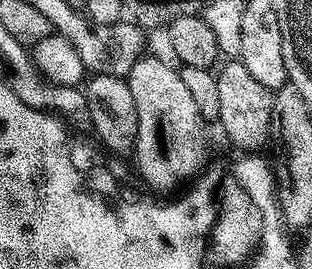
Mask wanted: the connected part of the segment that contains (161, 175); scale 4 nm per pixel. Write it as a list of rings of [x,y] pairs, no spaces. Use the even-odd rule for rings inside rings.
[[[140,56],[139,61],[127,72],[126,79],[129,91],[133,91],[133,103],[137,107],[137,139],[133,150],[135,165],[139,173],[157,189],[167,189],[175,184],[179,177],[187,177],[195,172],[203,163],[207,153],[207,141],[203,138],[205,122],[201,111],[197,111],[197,103],[181,80],[178,68],[174,64],[166,65],[159,57]]]

